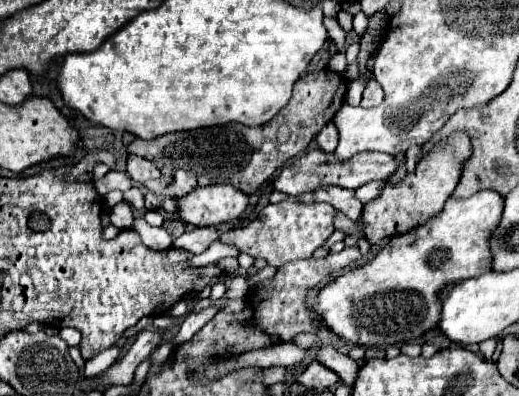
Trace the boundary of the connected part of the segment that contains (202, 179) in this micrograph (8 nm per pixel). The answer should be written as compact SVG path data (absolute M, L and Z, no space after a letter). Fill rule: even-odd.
M326 68L312 70L306 76L296 80L290 102L270 122L266 122L262 126L248 128L244 124L232 122L232 124L224 124L224 126L200 128L200 130L190 130L190 132L174 132L174 134L166 134L166 136L154 138L154 140L136 138L128 146L128 152L152 160L160 168L162 174L172 174L174 180L166 188L168 198L180 198L180 196L192 192L194 188L208 186L208 184L232 184L238 190L242 190L244 194L254 194L264 180L268 180L278 168L282 168L288 160L296 158L300 152L304 152L310 146L310 142L320 132L320 128L324 128L324 124L330 122L332 116L340 110L340 106L344 104L344 96L346 96L346 80L342 74L332 72L330 68L328 70Z

